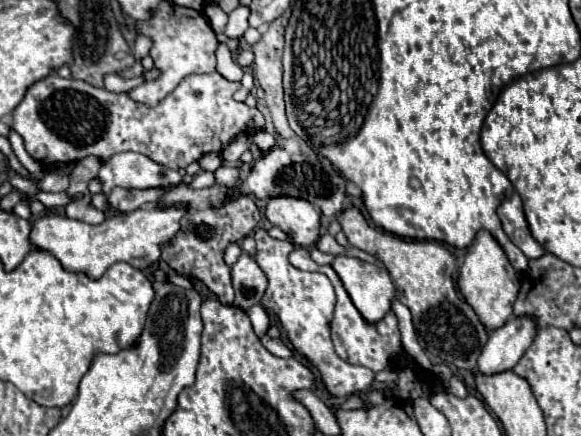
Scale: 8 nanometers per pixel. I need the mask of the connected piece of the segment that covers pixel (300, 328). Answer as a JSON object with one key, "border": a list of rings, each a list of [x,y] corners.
{"border":[[[257,229],[255,241],[257,241],[255,261],[269,279],[269,287],[263,295],[261,307],[279,319],[293,349],[317,367],[317,371],[321,373],[325,391],[329,395],[349,397],[353,393],[369,391],[373,387],[375,373],[367,367],[345,363],[343,359],[335,355],[335,349],[331,347],[329,323],[331,323],[331,311],[335,307],[335,291],[331,287],[331,281],[321,273],[307,273],[293,267],[289,263],[289,253],[295,249],[295,245],[289,239],[279,241],[279,239],[269,237],[265,229]]]}

